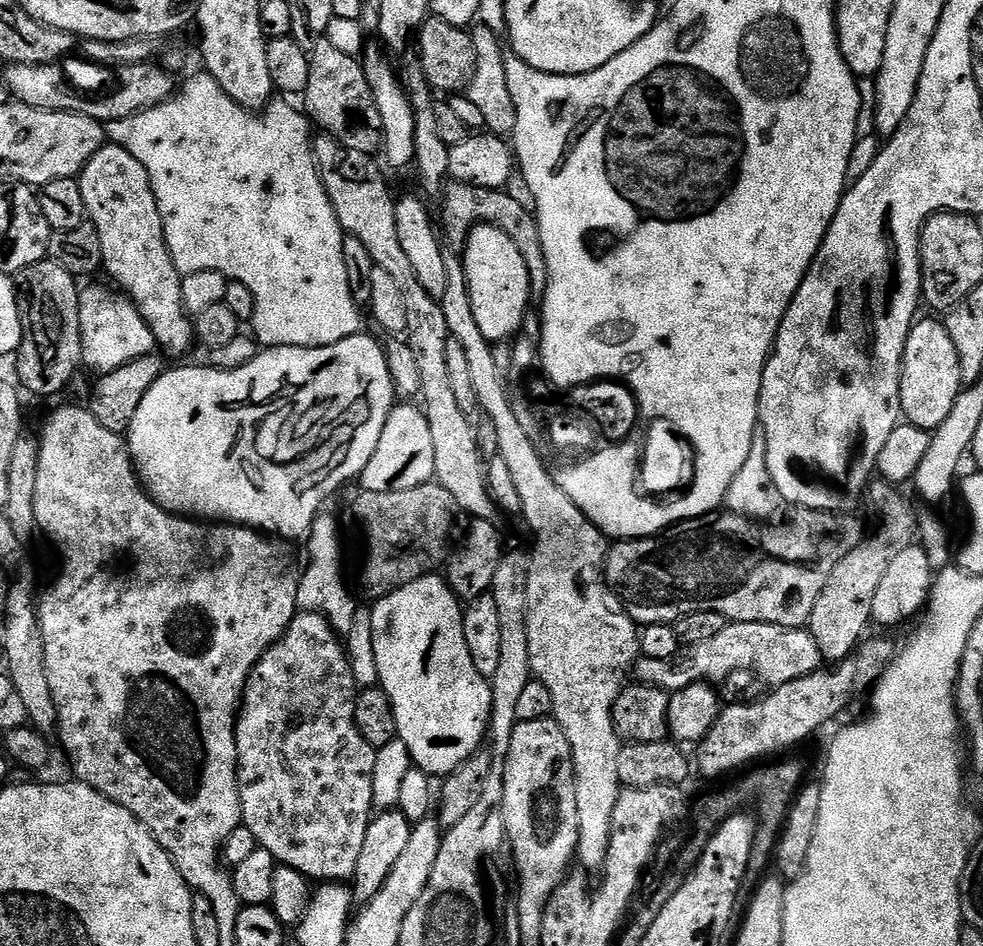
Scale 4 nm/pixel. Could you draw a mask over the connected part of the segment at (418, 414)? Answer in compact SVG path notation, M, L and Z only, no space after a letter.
M397 403L392 409L390 418L386 418L382 438L378 438L378 450L374 450L374 458L370 458L370 462L360 473L359 483L364 483L365 493L368 494L410 490L417 479L416 472L422 471L423 468L425 471L426 421L424 413L415 403Z

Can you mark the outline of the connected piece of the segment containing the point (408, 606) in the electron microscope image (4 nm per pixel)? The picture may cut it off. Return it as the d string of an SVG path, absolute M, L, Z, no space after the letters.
M439 575L423 576L398 590L394 590L389 596L383 596L381 600L375 601L371 605L372 629L374 630L374 662L378 662L378 684L383 688L384 693L390 698L394 718L396 719L396 735L399 743L406 746L406 750L412 756L415 767L421 768L433 778L443 778L449 776L470 754L474 754L485 743L488 735L488 719L492 713L492 686L485 677L474 670L474 662L470 658L470 650L466 650L466 638L462 634L462 622L464 614L461 601L452 592L443 579L439 580Z

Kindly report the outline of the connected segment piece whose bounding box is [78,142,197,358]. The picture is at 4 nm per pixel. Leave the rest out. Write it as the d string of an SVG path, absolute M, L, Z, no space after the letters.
M108 142L98 150L98 154L94 154L94 158L90 158L88 165L80 171L78 179L82 202L86 202L88 220L98 230L98 238L102 242L103 271L112 275L111 283L136 305L154 334L157 349L168 358L186 355L192 344L197 343L194 320L184 309L182 277L168 253L162 230L162 214L158 214L158 202L154 198L154 190L142 162L138 162L134 154Z

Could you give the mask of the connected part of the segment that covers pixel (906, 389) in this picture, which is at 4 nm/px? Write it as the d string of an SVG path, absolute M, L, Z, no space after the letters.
M920 318L912 325L900 367L900 411L903 419L929 434L950 418L950 410L954 410L954 402L960 397L964 384L958 350L954 350L954 341L950 339L944 320L932 319L936 320Z

